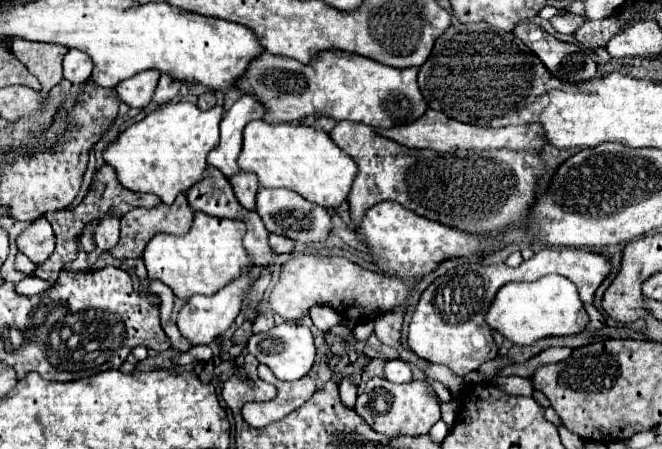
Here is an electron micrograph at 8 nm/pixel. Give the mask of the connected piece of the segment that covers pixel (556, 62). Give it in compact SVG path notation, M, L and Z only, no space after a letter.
M522 22L514 28L514 34L542 60L548 72L562 82L588 82L600 76L588 50L560 42L540 26Z

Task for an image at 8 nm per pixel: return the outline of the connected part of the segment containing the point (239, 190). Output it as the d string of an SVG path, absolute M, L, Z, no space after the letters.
M240 170L234 176L230 176L228 182L232 184L238 202L242 206L246 206L248 210L254 210L254 204L256 204L254 198L256 198L256 190L258 190L258 178L256 178L256 174Z

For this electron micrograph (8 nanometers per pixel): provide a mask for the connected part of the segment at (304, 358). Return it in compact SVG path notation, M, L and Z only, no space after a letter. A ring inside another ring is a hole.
M282 322L268 332L252 334L248 338L246 350L250 354L254 354L258 358L258 362L266 364L278 380L284 380L284 382L294 382L294 380L300 380L302 376L306 376L314 364L314 358L316 358L312 332L306 326L300 326L294 322Z

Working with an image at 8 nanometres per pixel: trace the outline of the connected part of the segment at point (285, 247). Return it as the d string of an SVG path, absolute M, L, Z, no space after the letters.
M270 234L270 248L278 254L284 252L294 252L294 240L286 238L286 236L278 236L278 234Z

